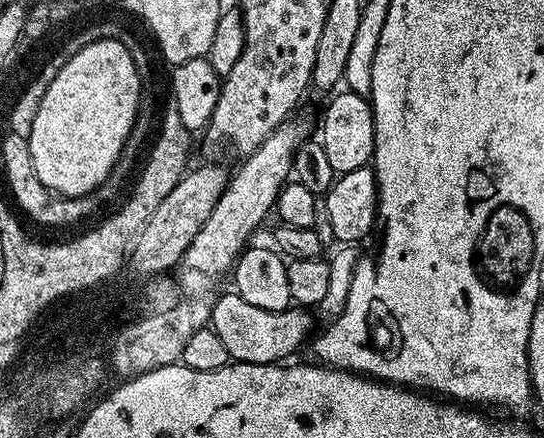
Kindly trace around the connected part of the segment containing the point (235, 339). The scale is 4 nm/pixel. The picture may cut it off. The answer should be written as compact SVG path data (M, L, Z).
M227 290L219 295L212 306L209 327L213 328L216 338L224 342L224 350L228 350L231 361L239 364L277 364L291 359L290 356L302 343L312 336L310 327L314 320L309 311L298 306L285 308L282 312L263 310L261 306L252 306L252 302L244 302L238 293Z

